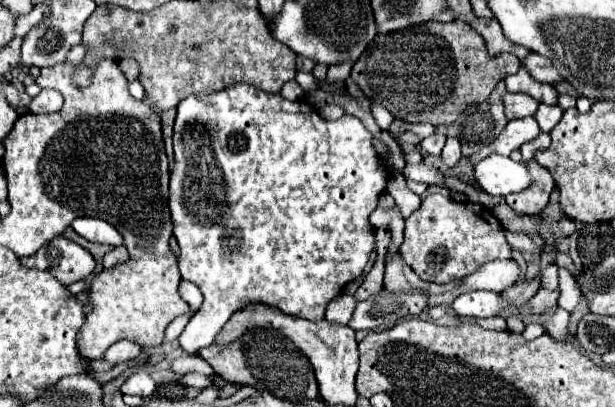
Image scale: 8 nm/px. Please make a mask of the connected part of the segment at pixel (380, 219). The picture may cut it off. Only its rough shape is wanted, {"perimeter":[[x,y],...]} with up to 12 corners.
{"perimeter":[[399,206],[375,208],[369,216],[373,228],[389,226],[387,252],[399,250],[403,242],[403,220]]}

